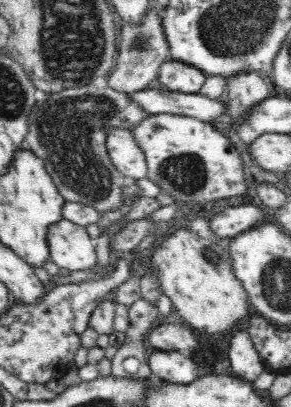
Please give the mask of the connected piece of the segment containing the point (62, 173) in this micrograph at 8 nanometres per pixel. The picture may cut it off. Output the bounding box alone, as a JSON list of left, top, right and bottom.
[25,87,153,212]

